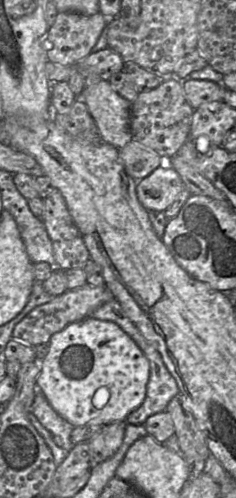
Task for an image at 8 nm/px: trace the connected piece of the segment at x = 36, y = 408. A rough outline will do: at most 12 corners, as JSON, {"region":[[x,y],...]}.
{"region":[[38,386],[29,420],[58,467],[74,446],[74,426]]}

